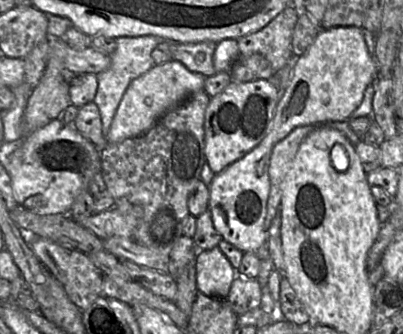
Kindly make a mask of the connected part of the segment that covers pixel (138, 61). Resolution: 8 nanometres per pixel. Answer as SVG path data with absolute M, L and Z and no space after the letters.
M152 35L116 39L117 47L110 55L111 64L109 68L97 74L98 87L93 100L99 108L102 133L105 137L108 135L114 115L129 84L155 65L151 54L160 42L160 38Z

